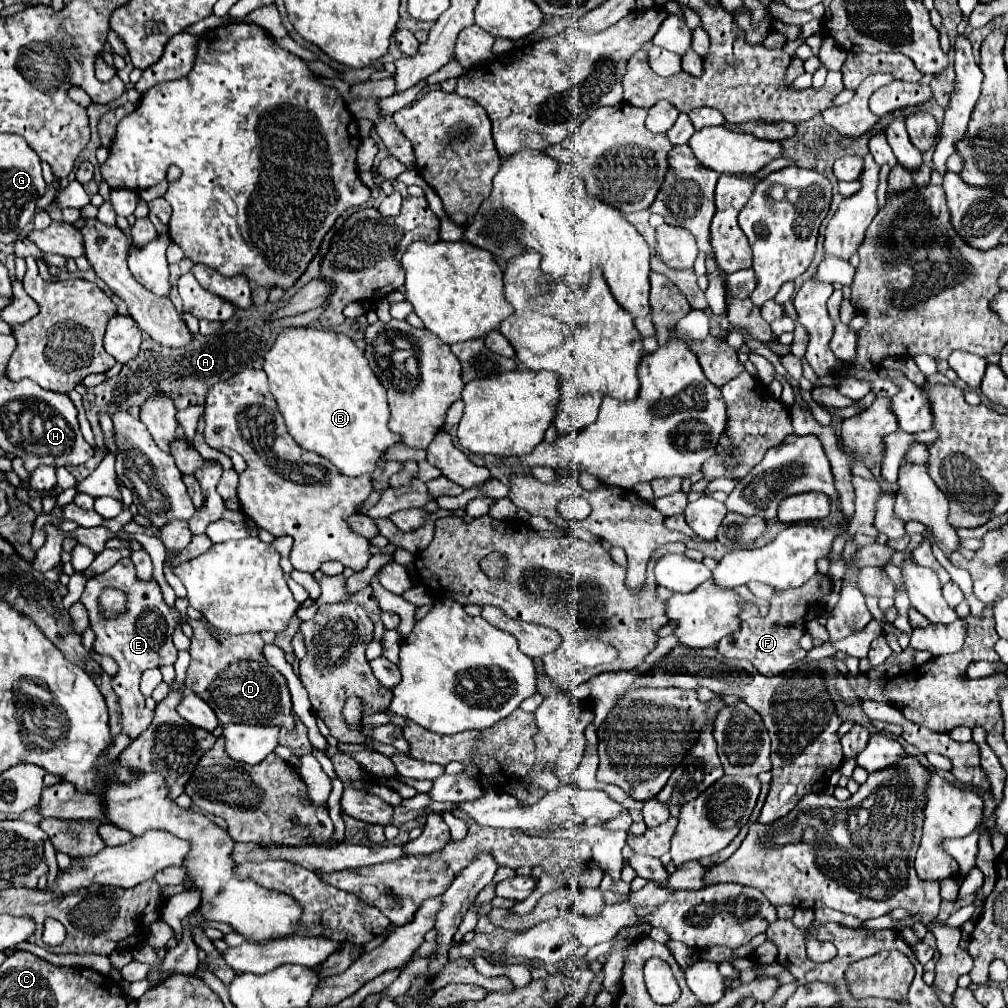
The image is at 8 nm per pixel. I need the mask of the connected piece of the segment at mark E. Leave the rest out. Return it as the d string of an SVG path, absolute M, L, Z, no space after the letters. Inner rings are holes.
M120 559L106 573L92 577L86 583L86 589L80 597L80 601L88 609L90 627L96 633L96 641L94 641L92 649L100 655L110 655L120 667L118 675L112 679L112 687L120 699L122 727L132 739L136 739L142 731L146 731L150 727L150 723L154 719L154 711L146 709L146 703L144 703L146 699L140 691L140 675L142 675L142 671L152 669L152 667L174 665L176 647L172 645L172 633L174 633L176 623L180 621L180 613L164 603L160 585L156 583L154 577L148 581L136 577L136 569L130 559ZM108 587L120 589L126 595L126 611L116 617L106 617L106 621L102 621L102 617L98 617L98 597L102 595L102 589L108 589Z

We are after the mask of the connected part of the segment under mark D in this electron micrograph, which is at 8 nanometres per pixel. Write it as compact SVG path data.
M188 619L192 625L190 667L186 677L186 689L200 695L216 713L222 725L250 723L250 725L286 725L294 727L292 701L286 687L286 679L272 667L262 655L264 641L260 633L230 635L220 629L212 635L208 623Z

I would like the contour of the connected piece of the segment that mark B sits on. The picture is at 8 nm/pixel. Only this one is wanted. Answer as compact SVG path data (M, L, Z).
M288 327L274 339L274 345L266 351L264 371L270 381L270 393L274 395L278 409L284 415L290 435L304 449L316 451L318 455L330 459L340 473L358 477L366 471L374 471L384 449L400 441L400 435L388 429L390 411L386 403L386 389L372 373L364 353L348 335L330 329Z

